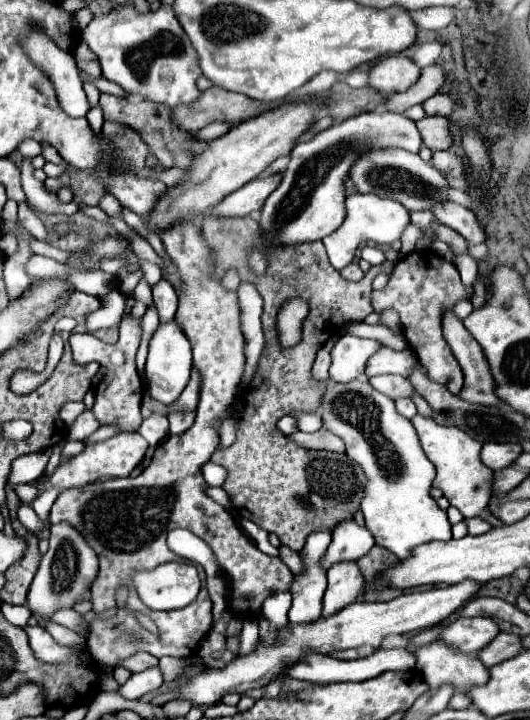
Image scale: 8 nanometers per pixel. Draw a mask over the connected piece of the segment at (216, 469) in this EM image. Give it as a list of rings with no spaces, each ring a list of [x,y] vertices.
[[[206,462],[202,466],[202,476],[208,486],[222,486],[226,482],[226,470],[224,466],[218,466],[214,462]]]

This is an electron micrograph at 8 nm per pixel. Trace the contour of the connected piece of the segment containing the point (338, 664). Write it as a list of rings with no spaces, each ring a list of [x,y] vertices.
[[[376,648],[370,656],[366,658],[358,658],[358,660],[338,660],[338,658],[302,658],[302,662],[298,662],[298,666],[292,666],[288,670],[288,676],[298,678],[298,680],[306,680],[306,682],[314,682],[314,684],[332,684],[332,682],[362,682],[362,680],[370,680],[376,678],[388,670],[392,672],[404,672],[404,670],[414,670],[414,662],[416,658],[404,650],[404,648],[392,648],[392,650],[384,650],[384,648]]]

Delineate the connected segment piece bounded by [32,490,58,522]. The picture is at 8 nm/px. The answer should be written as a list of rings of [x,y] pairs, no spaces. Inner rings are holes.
[[[46,490],[46,492],[42,492],[42,494],[32,502],[34,512],[36,512],[43,522],[48,522],[48,516],[52,504],[54,504],[54,500],[56,500],[56,496],[58,496],[58,490]]]

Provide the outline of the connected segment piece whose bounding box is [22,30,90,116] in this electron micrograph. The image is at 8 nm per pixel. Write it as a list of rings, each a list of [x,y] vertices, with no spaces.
[[[34,30],[26,40],[22,40],[24,50],[54,82],[58,102],[70,116],[86,116],[90,110],[90,102],[82,90],[82,80],[78,76],[76,60],[54,46],[46,34]]]

